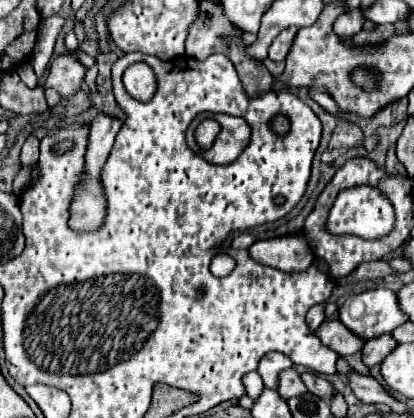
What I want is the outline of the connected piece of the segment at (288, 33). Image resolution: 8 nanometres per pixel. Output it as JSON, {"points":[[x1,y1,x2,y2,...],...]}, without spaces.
{"points":[[287,27,287,29,283,29,279,33,279,37,275,37,275,41,269,47,269,59,271,61,285,61,287,59,287,53,289,53,289,49,293,45,295,33,297,33,295,27]]}

